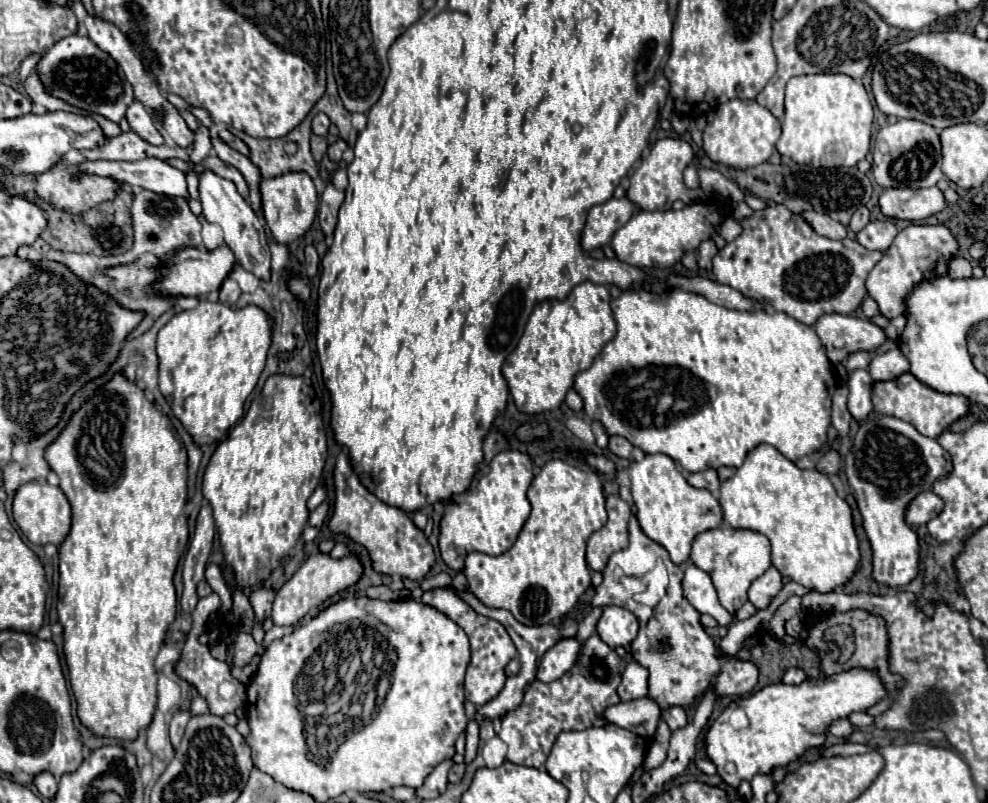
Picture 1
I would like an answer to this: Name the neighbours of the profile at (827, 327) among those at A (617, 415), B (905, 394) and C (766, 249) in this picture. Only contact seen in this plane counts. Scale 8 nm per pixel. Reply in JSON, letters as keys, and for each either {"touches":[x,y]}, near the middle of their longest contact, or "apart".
{"A":{"touches":[822,345]},"B":"apart","C":{"touches":[831,312]}}

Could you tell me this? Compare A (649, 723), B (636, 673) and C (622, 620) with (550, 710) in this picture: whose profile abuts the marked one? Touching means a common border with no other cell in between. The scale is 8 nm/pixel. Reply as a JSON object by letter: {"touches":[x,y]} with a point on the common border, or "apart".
{"A":{"touches":[607,708]},"B":{"touches":[620,681]},"C":{"touches":[605,641]}}

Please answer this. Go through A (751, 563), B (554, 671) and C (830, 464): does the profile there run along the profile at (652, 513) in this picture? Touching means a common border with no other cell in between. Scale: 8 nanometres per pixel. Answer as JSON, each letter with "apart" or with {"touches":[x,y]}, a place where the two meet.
{"A":{"touches":[700,533]},"B":"apart","C":"apart"}

